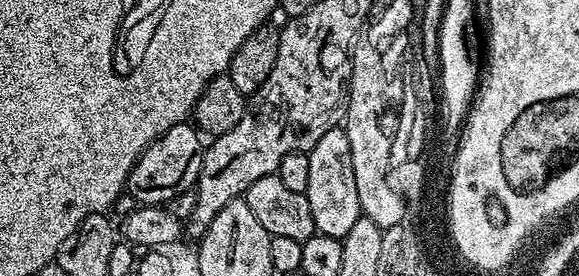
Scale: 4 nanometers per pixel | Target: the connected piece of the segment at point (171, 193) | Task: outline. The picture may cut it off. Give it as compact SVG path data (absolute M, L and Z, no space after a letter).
M173 122L171 127L166 127L161 135L157 135L153 143L141 150L134 169L128 174L126 188L127 194L137 204L168 205L183 191L195 188L202 169L206 143L200 140L201 132L191 122L188 123Z

